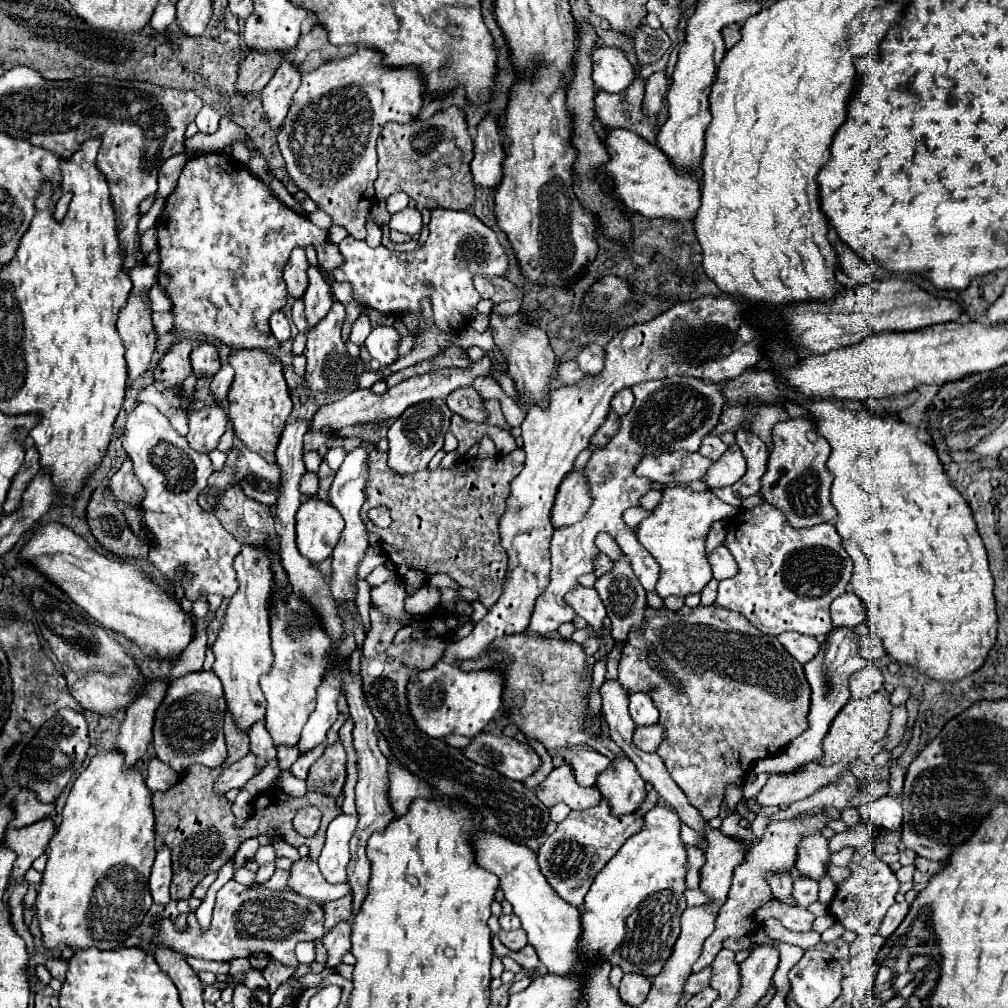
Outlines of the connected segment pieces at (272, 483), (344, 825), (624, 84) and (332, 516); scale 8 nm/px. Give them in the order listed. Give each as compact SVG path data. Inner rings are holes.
M247 447L231 449L227 453L225 469L213 473L209 477L209 485L225 489L233 481L233 473L247 497L265 505L275 505L279 501L279 493L283 491L279 463L267 463L263 457L251 453Z
M337 815L327 829L327 843L319 857L319 869L329 883L347 881L345 867L351 859L349 855L349 839L353 837L359 815Z
M597 45L595 51L591 51L591 61L593 81L597 89L607 93L619 93L631 85L633 67L621 49Z
M327 501L301 503L297 511L297 549L311 563L331 557L335 541L343 531L343 517Z

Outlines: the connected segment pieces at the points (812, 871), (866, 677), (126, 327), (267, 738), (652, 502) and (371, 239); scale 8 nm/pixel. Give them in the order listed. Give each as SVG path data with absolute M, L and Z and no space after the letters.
M811 835L805 837L799 843L799 855L797 855L797 871L813 881L821 881L827 875L827 867L829 867L829 847L827 847L827 839L823 835Z
M869 665L851 675L849 689L851 689L851 699L863 699L875 691L881 691L883 689L883 673L877 667Z
M129 295L129 301L121 309L117 321L117 333L121 335L125 345L129 383L137 381L149 369L151 357L155 353L157 335L153 333L151 309L147 305L147 299Z
M259 721L255 725L251 725L249 729L249 739L251 739L251 753L257 755L259 759L259 769L277 755L275 751L275 745L271 741L271 735L267 733L267 727L265 727L265 721Z
M651 489L649 493L645 493L643 495L643 499L641 499L641 507L645 507L645 509L655 509L655 505L659 503L659 497L661 497L661 489Z
M369 213L367 216L366 221L366 230L367 230L367 237L365 239L366 243L370 247L377 247L381 245L382 240L382 230L376 225L376 223L373 221L372 214Z

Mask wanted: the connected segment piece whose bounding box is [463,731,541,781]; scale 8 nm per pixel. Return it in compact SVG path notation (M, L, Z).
M487 731L479 733L469 747L463 749L475 763L497 769L501 775L523 781L541 767L541 757L527 745L513 737L497 737Z

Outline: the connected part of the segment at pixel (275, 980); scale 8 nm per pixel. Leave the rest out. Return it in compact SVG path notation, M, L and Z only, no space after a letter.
M269 961L269 965L265 967L265 969L261 969L261 973L263 973L263 977L267 979L267 983L269 983L269 991L273 993L285 979L289 979L291 975L293 975L293 967L283 967L279 961Z

